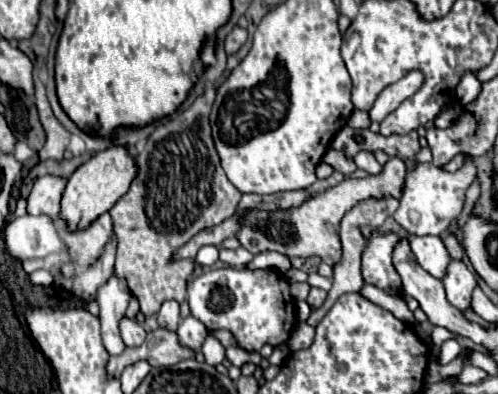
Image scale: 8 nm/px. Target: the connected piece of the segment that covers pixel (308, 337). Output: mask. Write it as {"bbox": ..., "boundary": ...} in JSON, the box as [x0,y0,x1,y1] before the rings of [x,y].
{"bbox":[289,322,315,352],"boundary":[[[299,322],[297,328],[293,330],[293,334],[289,336],[291,350],[297,352],[297,350],[303,350],[303,348],[309,348],[311,342],[313,342],[313,336],[315,336],[315,328],[309,326],[307,322]]]}

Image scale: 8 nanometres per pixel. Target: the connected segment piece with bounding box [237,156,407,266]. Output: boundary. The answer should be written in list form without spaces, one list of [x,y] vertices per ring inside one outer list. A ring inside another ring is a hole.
[[[391,156],[387,164],[383,166],[383,172],[377,176],[365,176],[365,178],[345,178],[337,186],[327,188],[325,192],[319,192],[315,196],[309,196],[301,206],[293,210],[275,210],[275,212],[263,212],[257,208],[249,208],[241,216],[241,230],[237,232],[237,240],[243,248],[247,248],[251,254],[259,254],[265,250],[281,252],[289,258],[309,258],[309,256],[321,256],[323,262],[329,266],[339,262],[341,256],[341,244],[339,244],[339,222],[347,210],[351,210],[357,202],[365,198],[383,198],[383,196],[399,196],[403,190],[407,166],[401,158]]]

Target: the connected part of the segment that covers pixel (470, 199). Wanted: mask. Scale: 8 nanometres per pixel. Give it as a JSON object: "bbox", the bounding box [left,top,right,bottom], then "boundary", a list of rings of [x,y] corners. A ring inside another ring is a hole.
{"bbox":[459,180,479,226],"boundary":[[[475,180],[475,182],[471,184],[471,188],[467,190],[467,200],[465,200],[465,206],[463,206],[463,214],[461,214],[459,226],[467,222],[467,218],[469,218],[471,210],[473,210],[473,206],[475,206],[475,202],[477,202],[477,198],[479,198],[479,182]]]}

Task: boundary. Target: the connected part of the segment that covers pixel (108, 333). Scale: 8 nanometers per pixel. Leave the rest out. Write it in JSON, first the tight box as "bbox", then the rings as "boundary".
{"bbox":[97,276,131,356],"boundary":[[[111,276],[101,290],[97,290],[97,304],[99,304],[99,318],[101,318],[101,334],[103,344],[111,356],[117,356],[125,350],[125,342],[119,334],[119,320],[127,310],[127,302],[131,292],[127,288],[125,278]]]}

